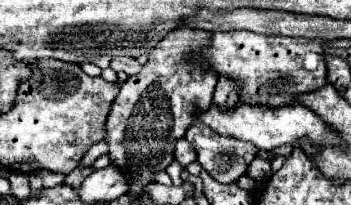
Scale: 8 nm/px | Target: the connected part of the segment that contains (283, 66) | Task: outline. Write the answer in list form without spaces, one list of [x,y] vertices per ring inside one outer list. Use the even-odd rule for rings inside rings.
[[[217,31],[213,33],[209,49],[199,57],[199,63],[209,67],[213,65],[219,75],[241,81],[241,103],[265,103],[269,107],[279,107],[289,105],[297,95],[315,91],[327,83],[324,49],[325,41],[319,39],[293,39],[251,31]]]

